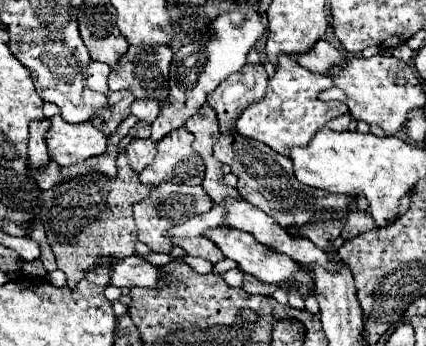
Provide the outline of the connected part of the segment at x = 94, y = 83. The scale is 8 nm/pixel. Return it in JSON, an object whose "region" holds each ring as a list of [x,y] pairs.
{"region":[[[91,60],[89,66],[87,66],[87,86],[95,92],[101,92],[101,94],[107,94],[109,88],[107,88],[107,76],[109,76],[109,66],[105,66],[103,62],[97,62],[97,60]]]}

